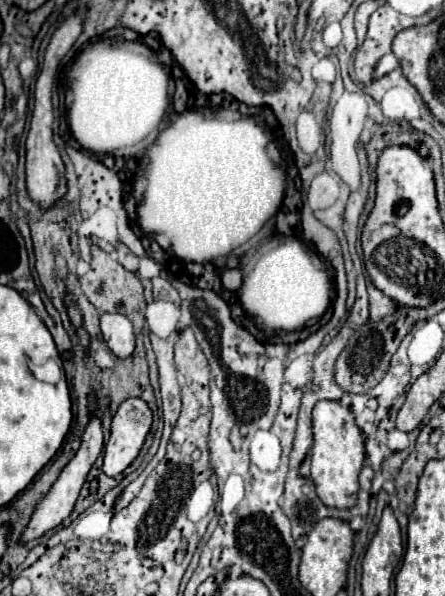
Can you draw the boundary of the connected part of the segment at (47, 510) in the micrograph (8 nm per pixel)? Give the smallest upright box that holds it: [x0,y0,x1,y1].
[21,416,103,542]

